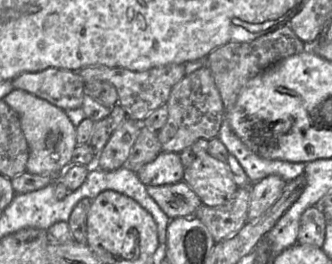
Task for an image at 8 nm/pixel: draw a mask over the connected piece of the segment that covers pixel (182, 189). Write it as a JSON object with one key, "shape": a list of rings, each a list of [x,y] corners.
{"shape":[[[184,181],[160,186],[146,186],[147,193],[171,220],[194,216],[202,201]]]}

